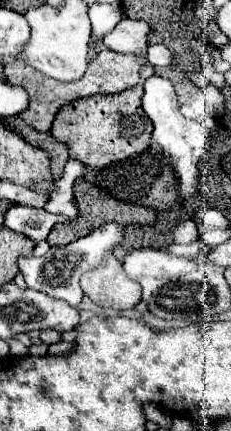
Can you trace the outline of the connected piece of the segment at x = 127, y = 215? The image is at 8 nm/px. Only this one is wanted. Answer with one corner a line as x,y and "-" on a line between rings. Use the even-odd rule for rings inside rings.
78,178
74,184
74,200
78,202
80,214
76,220
68,222
68,224
60,224
54,226
50,236
48,236
48,244
50,246
62,246
68,242
74,242
86,234
90,234
92,230
96,230
100,224
104,222
120,222
120,224
138,224
138,226
152,226
156,222
156,212
146,208
146,206
138,206
138,204
128,204
128,202
120,202
108,194
104,194
100,188
96,188
94,184
86,182
84,178

